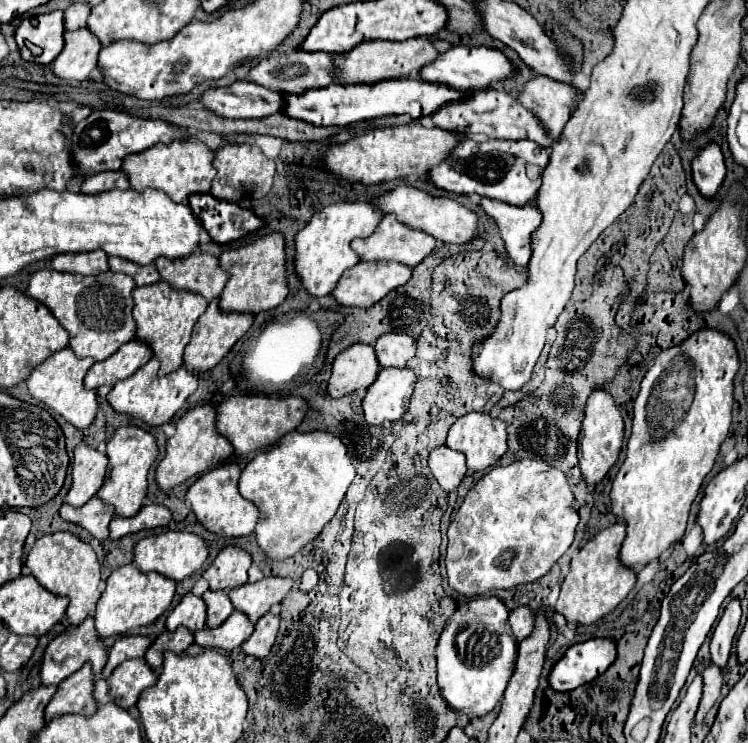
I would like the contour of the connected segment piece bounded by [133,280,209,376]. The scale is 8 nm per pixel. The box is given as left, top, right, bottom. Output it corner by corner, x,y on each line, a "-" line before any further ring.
165,280
151,284
151,286
141,286
133,288
133,318
137,322
137,338
145,340
151,344
155,358
161,360
161,370
159,374
169,374
177,368
183,366
183,350
191,340
191,332
199,316
207,308
207,300
203,296
197,296
195,292
181,292
167,284

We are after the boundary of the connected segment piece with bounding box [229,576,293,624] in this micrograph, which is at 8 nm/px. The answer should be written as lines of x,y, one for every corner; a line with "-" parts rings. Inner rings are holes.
263,578
255,584
243,584
229,592
235,610
243,612
253,624
269,612
273,604
279,604
293,588
291,578

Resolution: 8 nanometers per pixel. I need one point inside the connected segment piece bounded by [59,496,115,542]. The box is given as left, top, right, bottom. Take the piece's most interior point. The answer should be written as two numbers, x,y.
95,516

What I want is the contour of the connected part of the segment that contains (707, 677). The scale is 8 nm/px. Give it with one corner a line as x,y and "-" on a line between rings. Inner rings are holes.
713,662
703,670
701,676
703,676
703,698
699,702
699,708
697,708
697,714
695,714
695,722
703,722
705,714
711,710
711,706
719,698
721,682
723,682
719,666
713,664

